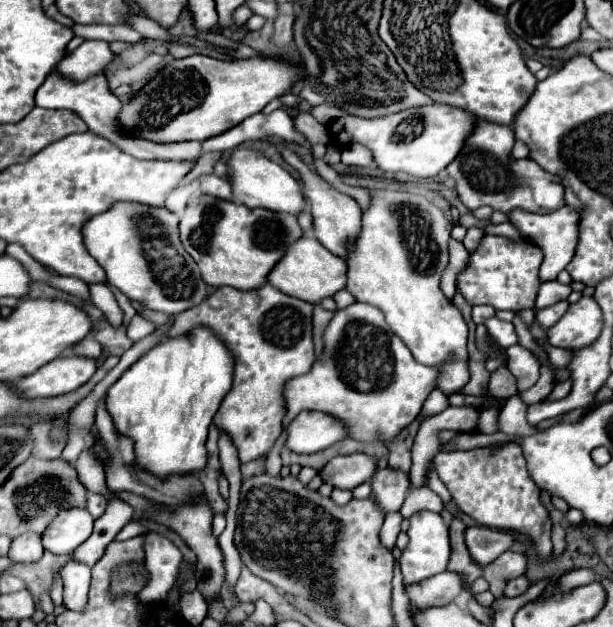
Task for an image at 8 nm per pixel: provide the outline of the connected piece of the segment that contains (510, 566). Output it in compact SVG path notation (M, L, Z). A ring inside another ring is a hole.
M506 551L496 561L492 561L490 565L484 567L484 579L490 583L490 591L496 599L504 595L504 587L510 579L524 575L526 563L528 563L526 555Z

